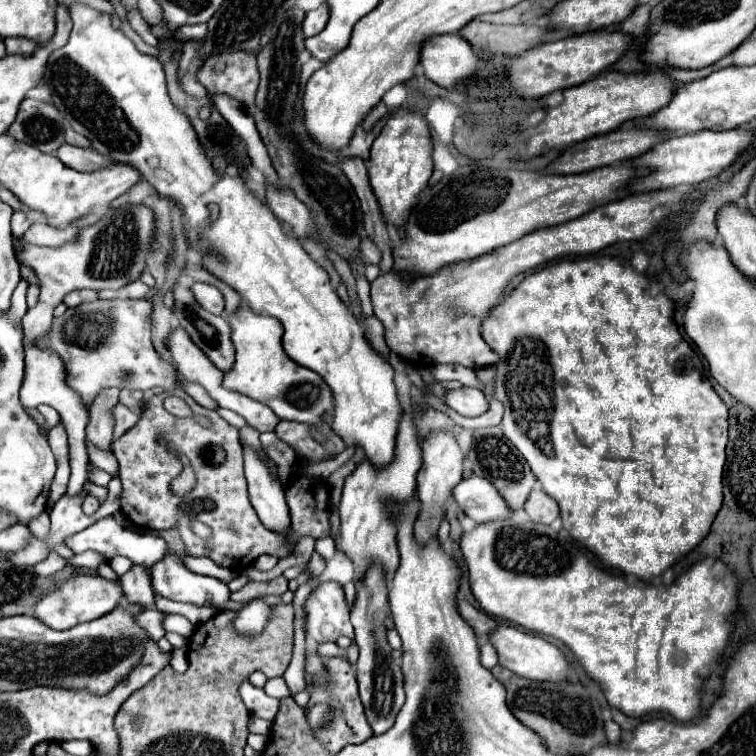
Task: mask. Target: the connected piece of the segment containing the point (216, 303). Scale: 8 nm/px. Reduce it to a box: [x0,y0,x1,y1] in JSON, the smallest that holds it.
[192,283,224,315]

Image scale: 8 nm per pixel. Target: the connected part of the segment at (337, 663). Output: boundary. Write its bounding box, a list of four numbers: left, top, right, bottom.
[306,653,374,755]

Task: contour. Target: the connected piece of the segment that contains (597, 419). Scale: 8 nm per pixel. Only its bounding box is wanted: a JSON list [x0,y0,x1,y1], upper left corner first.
[482,257,728,583]

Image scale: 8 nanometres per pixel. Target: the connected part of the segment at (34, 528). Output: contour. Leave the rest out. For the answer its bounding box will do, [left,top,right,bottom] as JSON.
[28,511,50,537]

